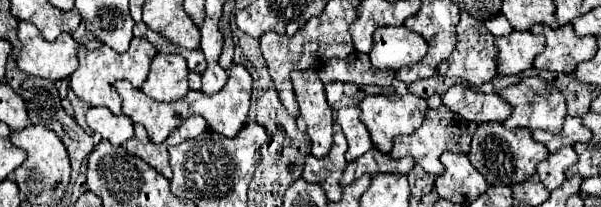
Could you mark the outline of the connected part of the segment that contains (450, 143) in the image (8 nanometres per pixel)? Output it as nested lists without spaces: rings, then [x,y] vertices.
[[[439,106],[435,110],[429,110],[427,116],[423,118],[423,124],[419,126],[417,132],[413,134],[407,134],[407,136],[397,136],[393,140],[393,150],[391,150],[391,156],[393,158],[403,158],[403,156],[413,156],[417,164],[421,164],[421,168],[431,174],[431,176],[437,176],[439,172],[443,172],[443,164],[439,160],[439,156],[445,152],[445,150],[455,150],[455,152],[469,152],[469,144],[471,144],[471,138],[477,130],[477,124],[475,122],[469,122],[469,120],[463,120],[461,116],[457,116],[455,112],[451,112],[451,108],[447,106]]]

